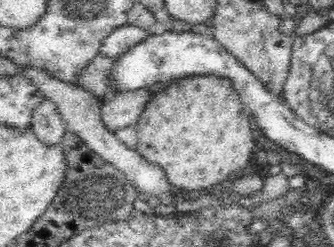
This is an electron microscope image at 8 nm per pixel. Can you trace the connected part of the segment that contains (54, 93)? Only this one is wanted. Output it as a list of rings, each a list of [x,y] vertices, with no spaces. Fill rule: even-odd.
[[[17,65],[16,67],[20,69],[19,74],[22,74],[39,88],[42,96],[48,97],[48,99],[52,99],[52,101],[56,103],[56,107],[58,107],[58,111],[60,111],[60,115],[62,115],[62,119],[64,119],[64,123],[66,123],[66,129],[76,135],[80,135],[82,141],[86,141],[86,145],[88,145],[92,151],[97,152],[103,160],[106,160],[106,163],[110,163],[121,172],[124,172],[128,183],[132,185],[136,191],[158,196],[158,194],[166,194],[166,192],[170,192],[170,190],[172,190],[172,184],[166,175],[166,171],[164,171],[162,167],[147,162],[138,151],[127,148],[122,142],[120,142],[120,140],[118,140],[114,133],[111,131],[109,132],[109,130],[105,128],[103,121],[101,120],[99,98],[95,98],[90,91],[83,89],[81,86],[72,85],[72,83],[64,83],[64,81],[58,81],[58,79],[50,76],[50,73],[46,73],[46,71],[42,69],[36,69],[36,67],[20,67]]]

